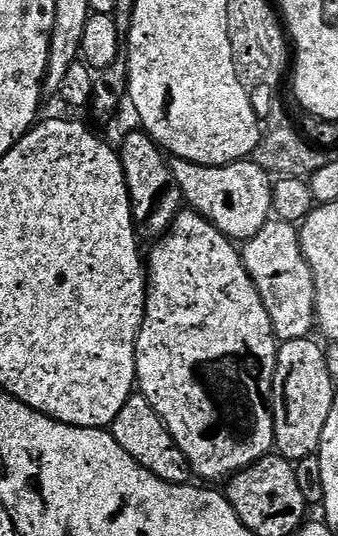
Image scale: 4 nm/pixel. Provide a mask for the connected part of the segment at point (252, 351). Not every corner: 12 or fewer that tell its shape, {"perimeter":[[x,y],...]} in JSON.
{"perimeter":[[183,211],[145,262],[136,389],[219,483],[274,449],[280,344]]}

